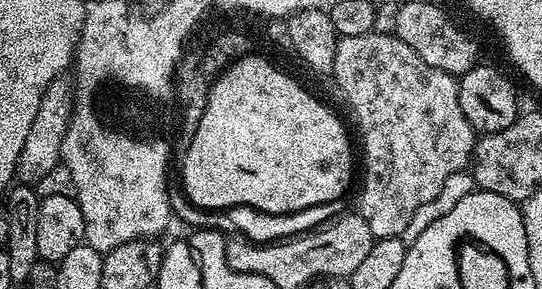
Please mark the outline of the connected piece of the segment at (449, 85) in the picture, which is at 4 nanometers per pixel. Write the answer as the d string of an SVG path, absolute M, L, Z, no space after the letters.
M376 31L339 39L332 76L338 79L362 135L366 177L357 215L368 222L375 238L401 237L412 214L436 198L448 177L471 163L476 133L460 110L458 80L428 66L398 36Z

